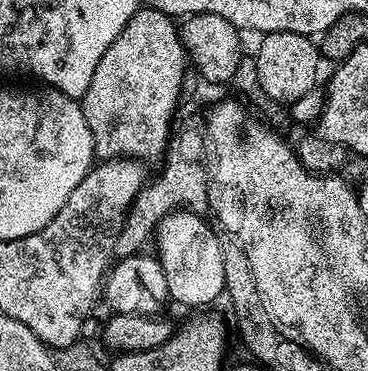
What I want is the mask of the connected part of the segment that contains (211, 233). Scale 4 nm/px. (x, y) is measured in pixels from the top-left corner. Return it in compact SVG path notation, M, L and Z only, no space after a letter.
M177 210L162 218L156 227L155 251L166 274L168 294L180 304L208 306L211 300L219 296L221 299L224 292L221 237L216 236L217 229L211 223L208 225L206 220L203 215L197 215L191 210Z

